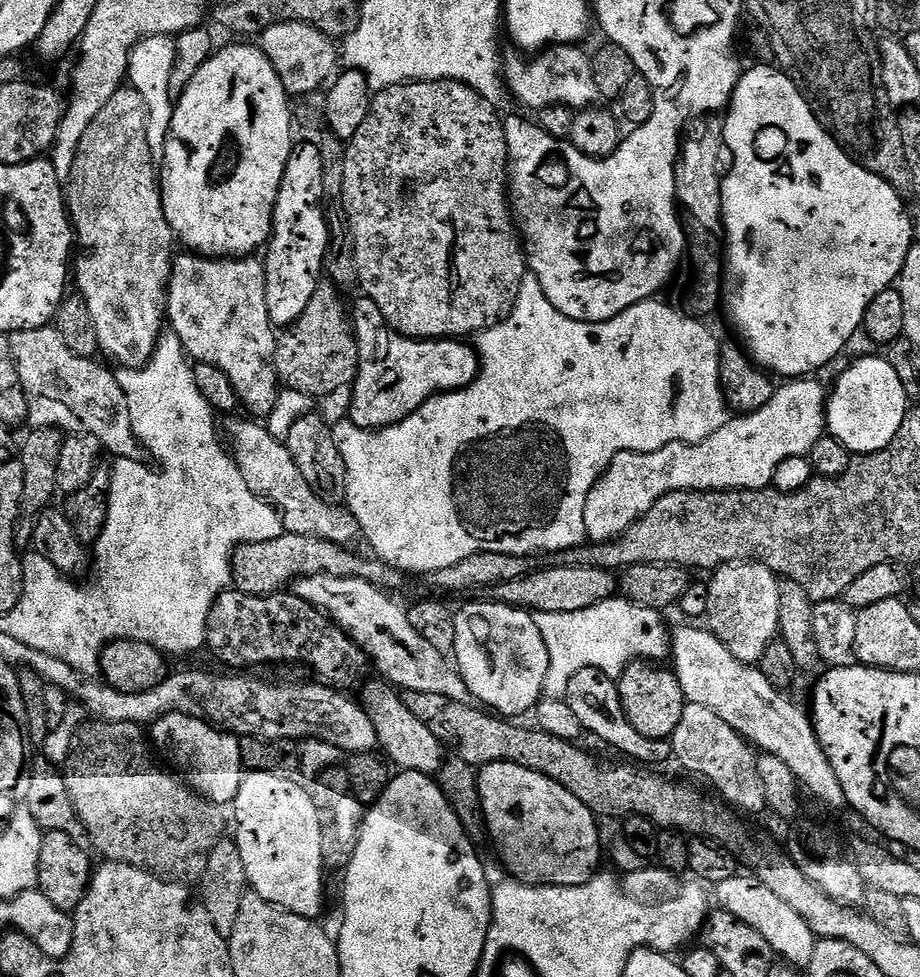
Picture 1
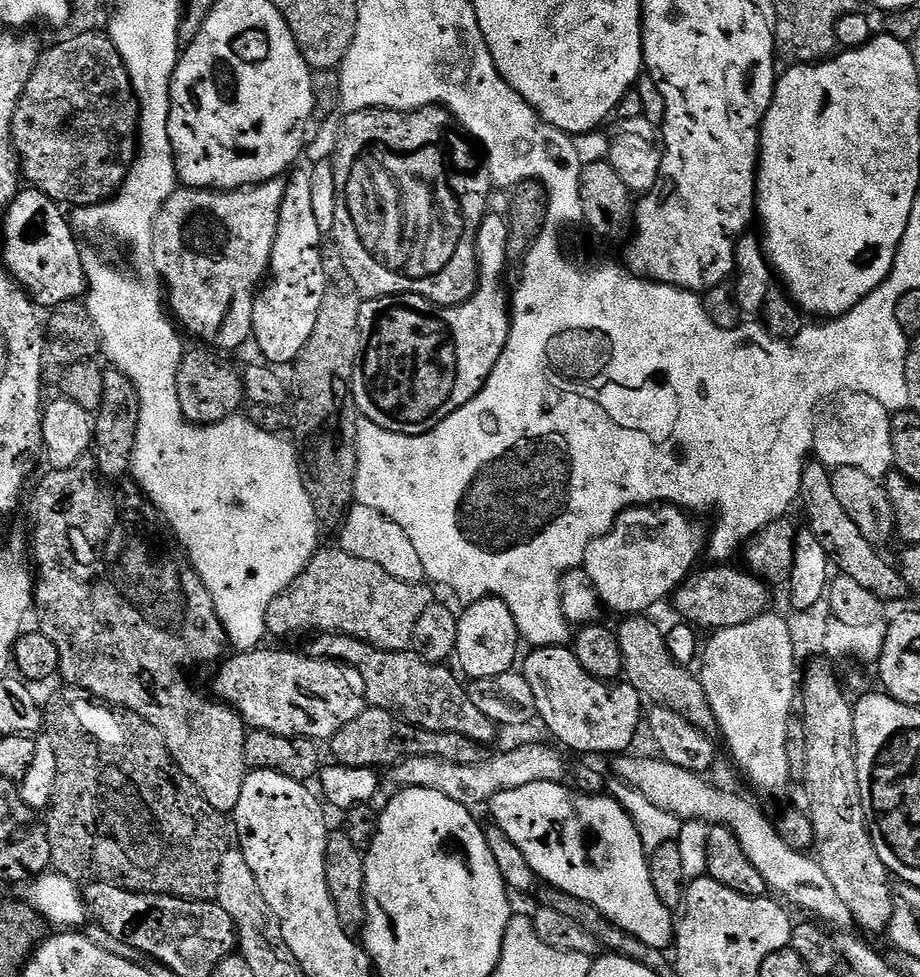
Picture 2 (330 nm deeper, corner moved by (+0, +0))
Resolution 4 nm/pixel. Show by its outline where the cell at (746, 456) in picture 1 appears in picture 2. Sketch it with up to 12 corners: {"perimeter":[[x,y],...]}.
{"perimeter":[[671,504],[628,508],[586,545],[607,611],[647,613],[702,550]]}

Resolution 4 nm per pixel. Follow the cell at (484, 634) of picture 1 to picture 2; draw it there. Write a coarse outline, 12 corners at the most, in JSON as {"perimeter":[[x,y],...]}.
{"perimeter":[[485,598],[459,613],[454,660],[473,681],[513,671],[518,633]]}

